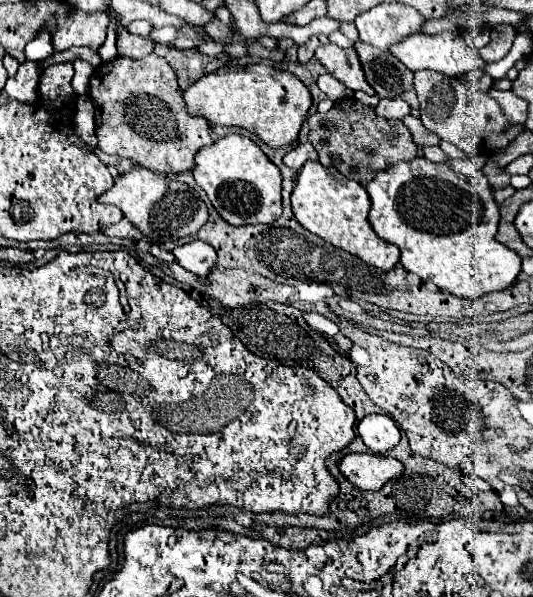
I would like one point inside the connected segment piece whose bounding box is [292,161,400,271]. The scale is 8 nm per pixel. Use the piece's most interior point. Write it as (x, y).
(332, 206)

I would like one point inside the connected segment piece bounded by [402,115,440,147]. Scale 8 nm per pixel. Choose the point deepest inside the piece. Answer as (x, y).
(422, 137)

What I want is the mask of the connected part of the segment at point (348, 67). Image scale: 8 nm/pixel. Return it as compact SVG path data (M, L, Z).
M326 43L316 49L316 59L328 69L328 73L334 79L344 83L348 89L354 89L354 91L360 89L368 95L376 95L374 89L364 79L364 71L362 71L362 65L358 61L354 47L342 49L334 43Z

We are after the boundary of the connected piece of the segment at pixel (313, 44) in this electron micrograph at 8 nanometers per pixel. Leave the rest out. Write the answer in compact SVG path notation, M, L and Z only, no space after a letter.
M312 35L308 39L308 43L304 43L304 45L298 47L298 61L300 63L308 63L314 57L314 49L318 47L318 43L326 43L326 41L328 41L326 35Z

